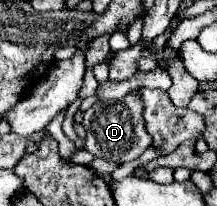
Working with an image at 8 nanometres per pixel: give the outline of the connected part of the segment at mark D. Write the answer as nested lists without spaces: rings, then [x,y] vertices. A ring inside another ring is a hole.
[[[136,92],[126,94],[122,100],[110,100],[110,102],[96,102],[90,106],[84,116],[82,116],[82,126],[86,130],[86,150],[92,152],[96,158],[106,158],[118,164],[138,160],[148,146],[152,144],[152,138],[148,136],[144,128],[144,118],[142,118],[142,104],[140,96]]]

